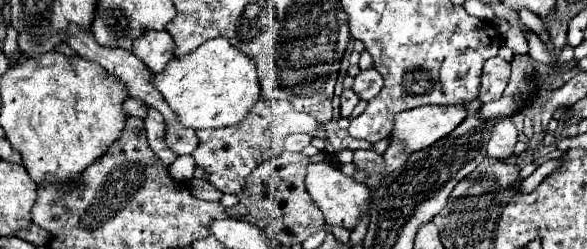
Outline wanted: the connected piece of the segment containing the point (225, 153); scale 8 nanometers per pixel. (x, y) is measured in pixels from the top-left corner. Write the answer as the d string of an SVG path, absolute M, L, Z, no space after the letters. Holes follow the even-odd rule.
M259 99L249 115L239 121L237 125L223 127L223 129L201 129L197 131L199 145L193 151L195 165L205 171L205 179L223 193L239 193L245 185L245 177L259 165L265 157L275 157L281 153L281 141L291 133L309 133L315 131L319 125L317 121L307 115L295 111L287 101L263 101ZM269 149L275 155L267 155Z

